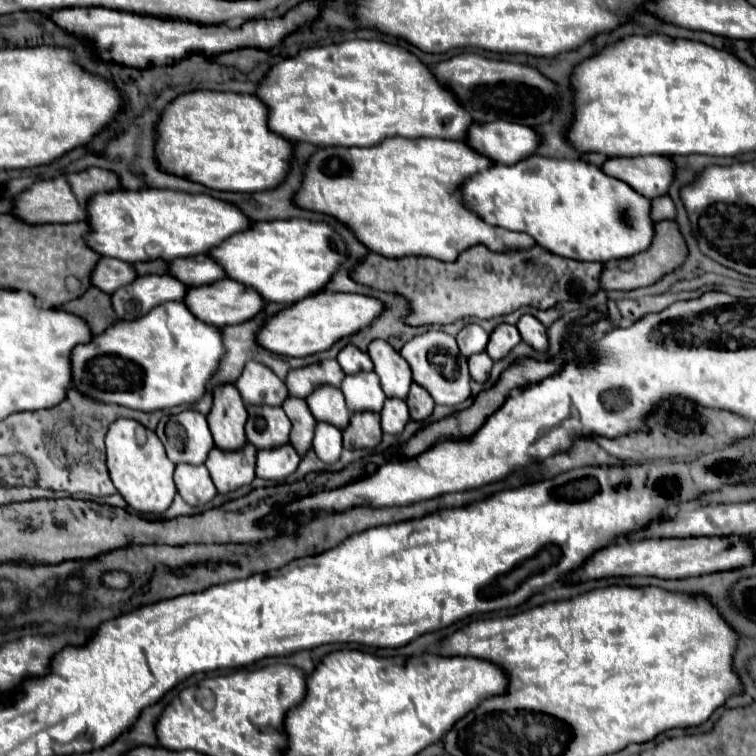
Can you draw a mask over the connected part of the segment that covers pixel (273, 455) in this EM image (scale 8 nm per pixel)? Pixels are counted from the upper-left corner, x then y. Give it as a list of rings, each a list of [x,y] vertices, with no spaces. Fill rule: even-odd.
[[[282,444],[280,448],[270,448],[258,452],[256,476],[266,480],[284,480],[288,478],[300,464],[300,454],[292,448],[292,444]]]

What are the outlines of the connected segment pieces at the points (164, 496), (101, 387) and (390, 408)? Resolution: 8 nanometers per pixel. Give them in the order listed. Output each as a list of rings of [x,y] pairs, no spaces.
[[[120,418],[112,424],[106,436],[106,454],[108,454],[108,472],[116,490],[124,500],[140,512],[158,512],[162,514],[176,494],[172,480],[174,464],[168,460],[164,446],[160,444],[156,432],[144,428],[140,422]]]
[[[182,302],[160,304],[140,320],[118,320],[102,334],[94,336],[90,342],[74,346],[70,354],[72,364],[70,388],[78,390],[80,394],[96,402],[118,404],[140,412],[154,412],[178,404],[192,404],[200,400],[200,396],[204,394],[204,382],[208,382],[212,378],[212,372],[216,372],[222,354],[224,348],[220,342],[220,328],[214,328],[194,318]]]
[[[388,398],[380,416],[382,416],[382,430],[386,434],[394,434],[394,436],[398,436],[404,430],[406,422],[410,420],[408,406],[400,398]]]

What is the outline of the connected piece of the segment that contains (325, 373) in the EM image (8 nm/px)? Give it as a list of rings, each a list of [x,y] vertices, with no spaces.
[[[324,360],[318,364],[310,364],[304,368],[294,368],[286,376],[286,386],[290,396],[306,398],[316,386],[320,384],[332,384],[338,386],[344,380],[344,372],[336,360]]]

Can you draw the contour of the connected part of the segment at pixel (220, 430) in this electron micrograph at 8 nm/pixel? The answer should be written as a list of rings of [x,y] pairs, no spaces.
[[[234,384],[216,386],[212,390],[212,410],[208,414],[208,426],[216,446],[222,450],[242,448],[246,442],[246,420],[246,404],[238,388]]]

